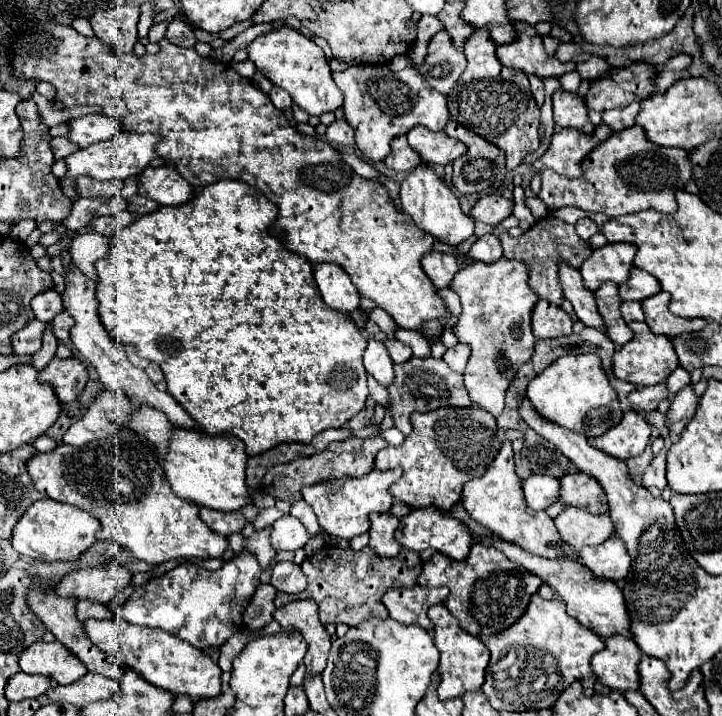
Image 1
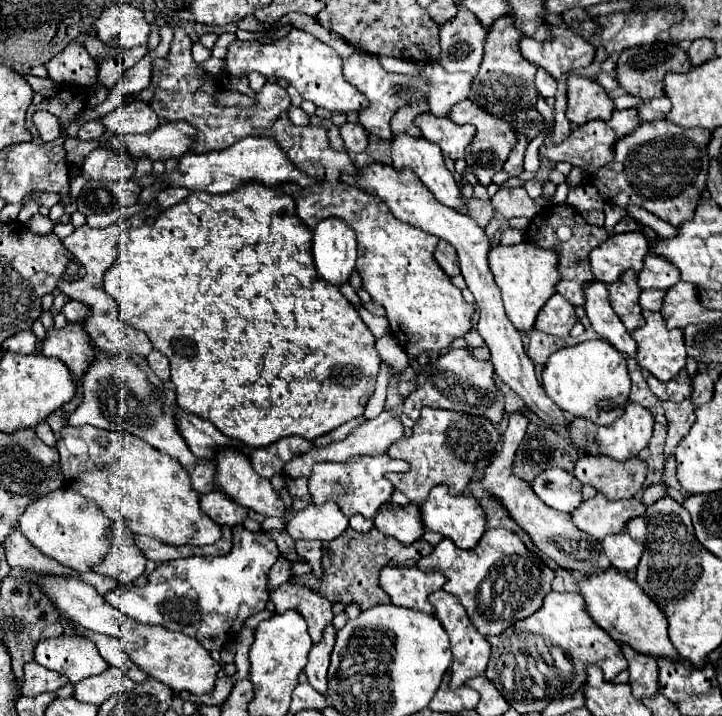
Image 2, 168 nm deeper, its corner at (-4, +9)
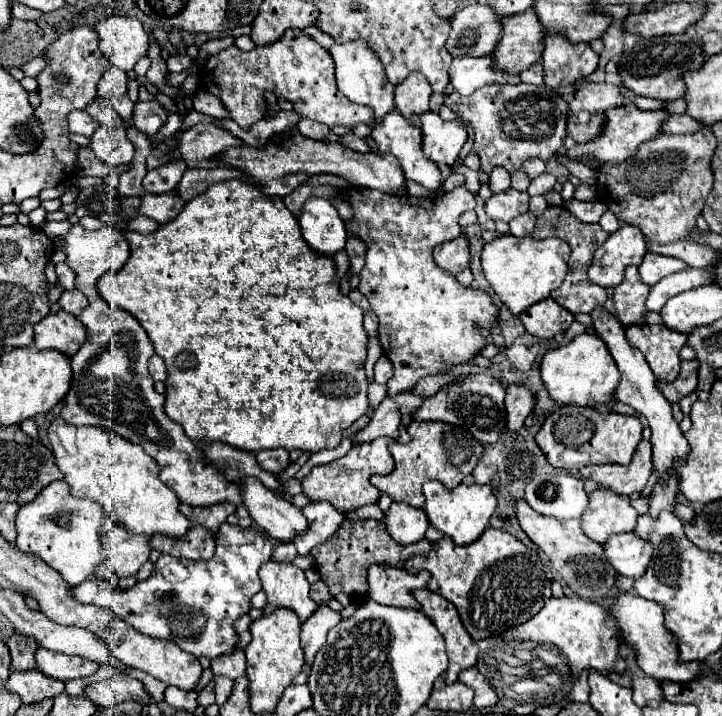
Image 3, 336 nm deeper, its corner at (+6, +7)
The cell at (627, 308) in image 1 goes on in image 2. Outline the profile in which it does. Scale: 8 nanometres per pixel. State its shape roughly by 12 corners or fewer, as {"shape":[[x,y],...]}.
{"shape":[[644,290],[640,306],[660,310],[666,290]]}

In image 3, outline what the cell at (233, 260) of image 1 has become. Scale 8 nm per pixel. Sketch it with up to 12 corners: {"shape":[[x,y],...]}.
{"shape":[[198,194],[100,294],[192,440],[334,448],[362,310],[282,198]]}

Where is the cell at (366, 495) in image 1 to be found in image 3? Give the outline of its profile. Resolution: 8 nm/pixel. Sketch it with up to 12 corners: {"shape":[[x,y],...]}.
{"shape":[[392,438],[352,446],[312,468],[304,496],[342,512],[376,504],[372,474],[390,474]]}

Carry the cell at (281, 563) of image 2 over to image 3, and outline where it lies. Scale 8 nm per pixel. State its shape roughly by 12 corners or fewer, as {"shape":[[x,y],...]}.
{"shape":[[292,542],[278,544],[272,562],[288,564],[296,556]]}

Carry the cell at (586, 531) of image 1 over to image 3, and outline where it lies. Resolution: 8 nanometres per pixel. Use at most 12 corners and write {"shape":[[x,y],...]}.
{"shape":[[598,488],[588,494],[580,524],[604,544],[632,532],[638,514],[626,496]]}

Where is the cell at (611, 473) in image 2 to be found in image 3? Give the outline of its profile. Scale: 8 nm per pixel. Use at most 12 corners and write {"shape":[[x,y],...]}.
{"shape":[[648,446],[628,466],[602,464],[580,470],[582,480],[620,496],[644,490],[652,470]]}

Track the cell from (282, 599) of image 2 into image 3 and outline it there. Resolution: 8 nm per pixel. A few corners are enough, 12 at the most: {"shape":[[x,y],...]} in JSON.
{"shape":[[294,564],[260,568],[264,614],[284,606],[310,618],[318,604]]}

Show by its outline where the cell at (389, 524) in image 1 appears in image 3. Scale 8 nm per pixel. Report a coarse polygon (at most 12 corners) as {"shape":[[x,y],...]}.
{"shape":[[392,502],[384,514],[390,538],[402,546],[422,540],[424,510]]}

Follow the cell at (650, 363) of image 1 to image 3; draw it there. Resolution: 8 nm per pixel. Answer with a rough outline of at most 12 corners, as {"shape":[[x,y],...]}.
{"shape":[[658,312],[626,338],[644,354],[656,380],[680,372],[686,334],[666,328]]}

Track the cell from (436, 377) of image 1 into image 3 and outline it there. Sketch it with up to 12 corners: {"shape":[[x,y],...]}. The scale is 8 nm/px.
{"shape":[[466,374],[414,410],[414,420],[466,428],[490,444],[506,430],[502,384]]}

